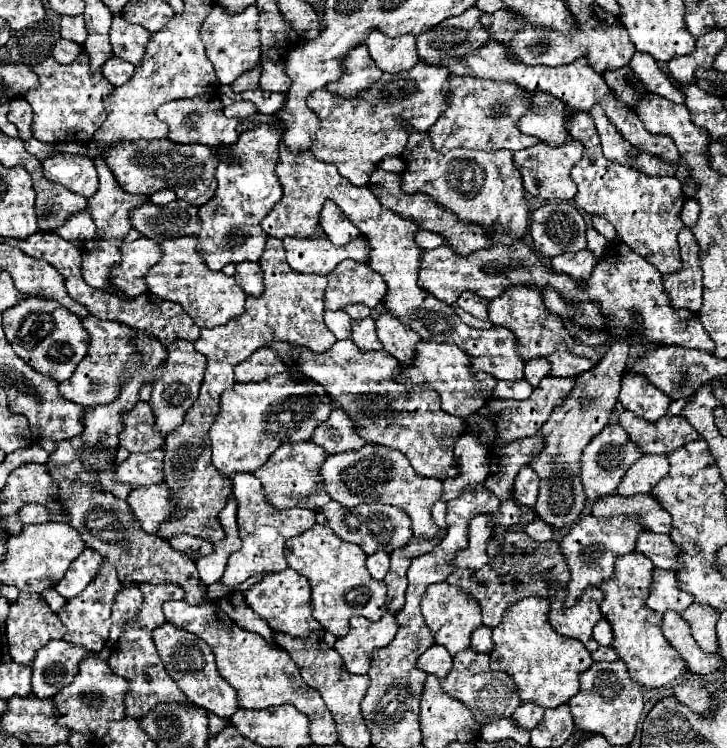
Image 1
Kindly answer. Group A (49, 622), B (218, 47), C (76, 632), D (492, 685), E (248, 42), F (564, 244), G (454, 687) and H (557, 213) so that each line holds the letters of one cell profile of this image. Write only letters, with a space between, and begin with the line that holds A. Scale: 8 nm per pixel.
A
B E
C
D G
F H

